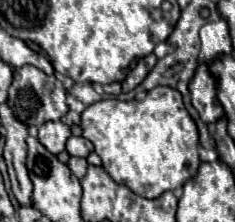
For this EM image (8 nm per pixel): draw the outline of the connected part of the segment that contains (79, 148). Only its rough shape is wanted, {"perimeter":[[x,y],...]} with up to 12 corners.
{"perimeter":[[70,136],[66,152],[70,156],[88,158],[94,152],[90,140]]}

